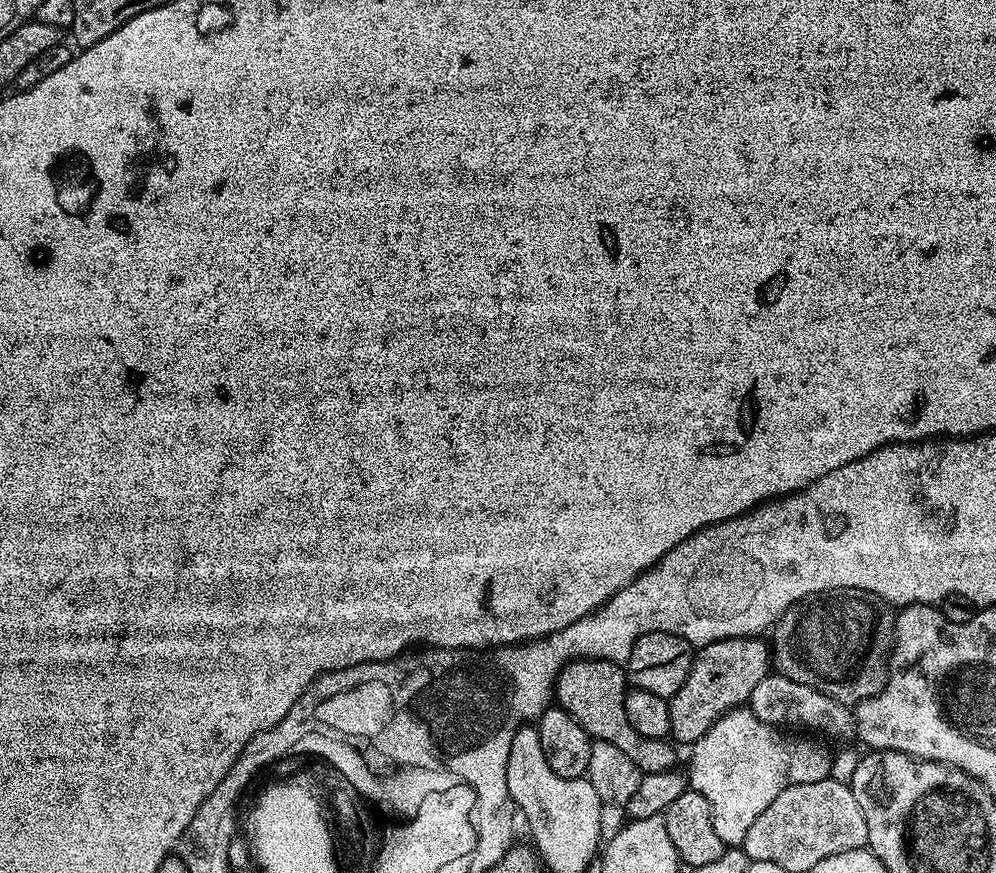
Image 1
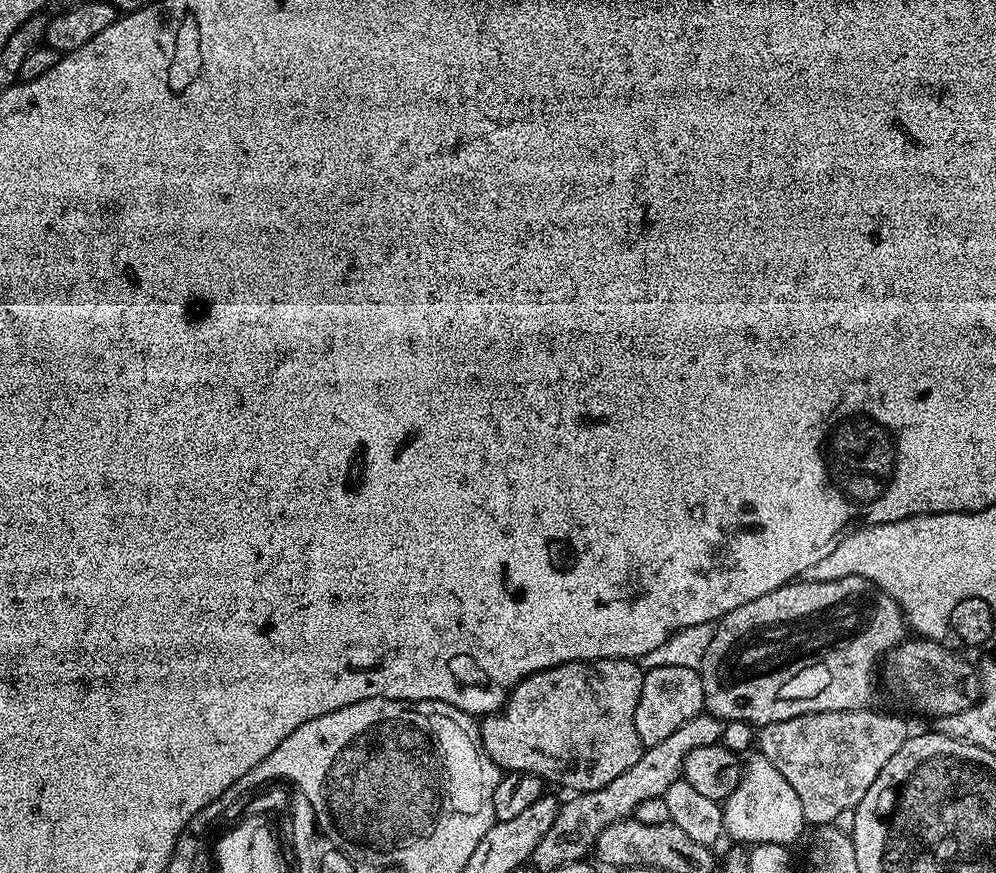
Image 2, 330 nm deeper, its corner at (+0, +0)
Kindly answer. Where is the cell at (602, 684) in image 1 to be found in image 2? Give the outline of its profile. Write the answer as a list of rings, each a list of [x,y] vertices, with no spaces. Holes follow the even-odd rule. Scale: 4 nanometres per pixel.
[[[575,660],[569,664],[559,664],[553,668],[535,672],[516,685],[516,689],[508,695],[508,700],[499,712],[491,713],[479,721],[480,737],[485,754],[496,763],[497,768],[505,773],[529,772],[549,785],[561,784],[562,787],[569,788],[569,793],[572,794],[602,790],[602,786],[614,782],[614,778],[618,778],[620,774],[626,774],[626,770],[630,770],[630,766],[634,766],[634,762],[638,762],[644,754],[645,747],[638,738],[638,730],[634,730],[634,710],[638,710],[638,698],[642,694],[645,673],[645,669],[639,668],[640,666],[635,660]]]

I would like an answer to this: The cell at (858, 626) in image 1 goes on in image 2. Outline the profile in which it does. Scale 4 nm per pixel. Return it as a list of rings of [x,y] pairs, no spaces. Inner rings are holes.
[[[905,638],[888,653],[882,664],[882,680],[908,708],[924,712],[933,718],[962,714],[970,706],[980,703],[980,674],[977,665],[971,664],[939,640]]]

